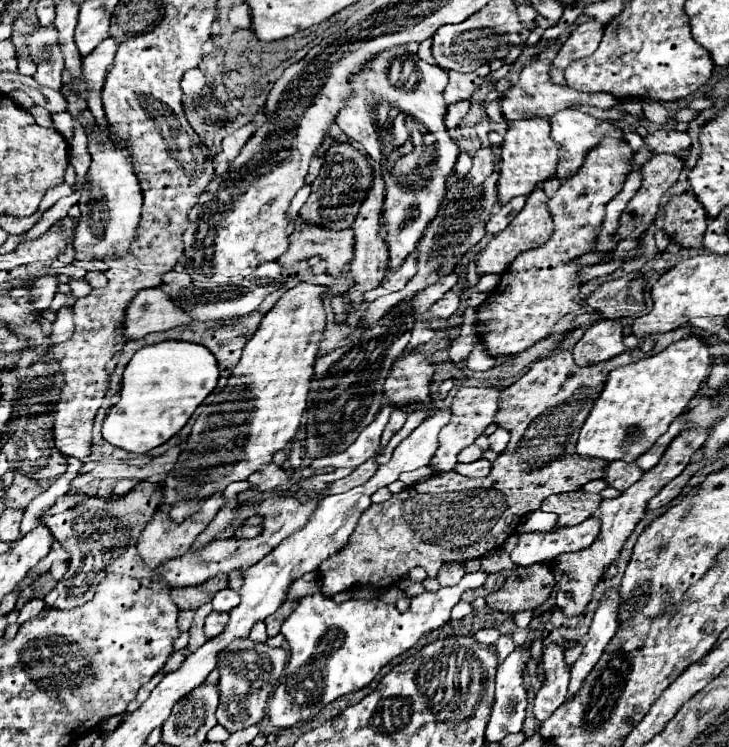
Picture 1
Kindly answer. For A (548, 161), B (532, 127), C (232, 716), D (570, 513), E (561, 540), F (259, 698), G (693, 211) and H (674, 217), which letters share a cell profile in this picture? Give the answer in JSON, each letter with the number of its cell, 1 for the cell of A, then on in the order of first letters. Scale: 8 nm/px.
{"A":1,"B":1,"C":2,"D":3,"E":4,"F":2,"G":5,"H":5}

